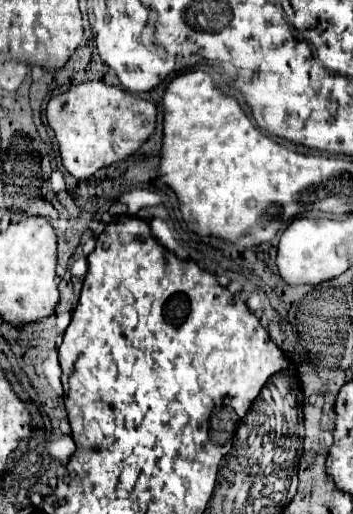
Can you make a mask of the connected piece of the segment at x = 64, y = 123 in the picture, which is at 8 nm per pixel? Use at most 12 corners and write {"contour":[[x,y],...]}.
{"contour":[[101,81],[47,103],[75,179],[133,155],[157,107]]}

